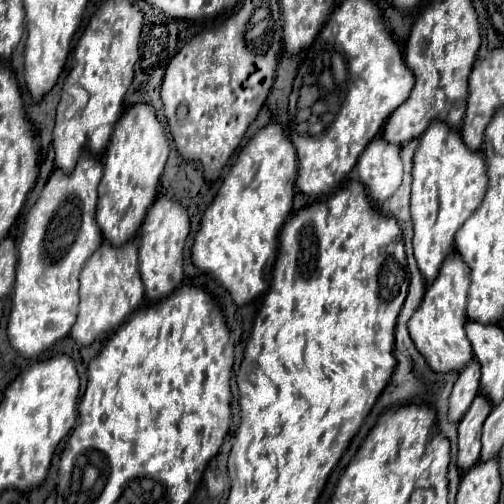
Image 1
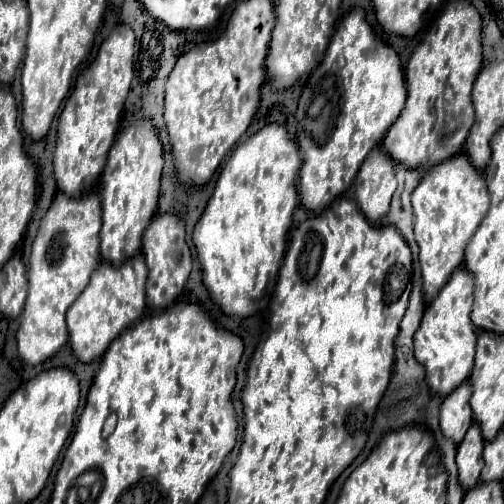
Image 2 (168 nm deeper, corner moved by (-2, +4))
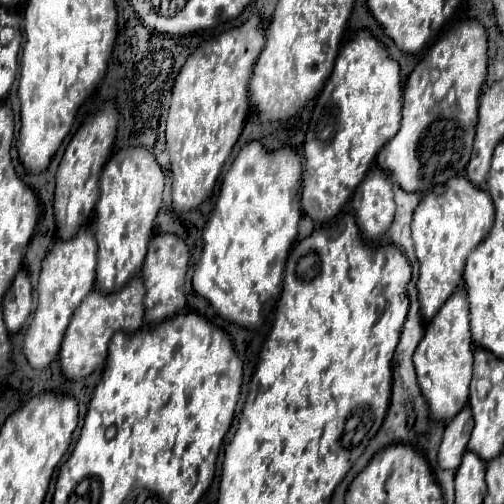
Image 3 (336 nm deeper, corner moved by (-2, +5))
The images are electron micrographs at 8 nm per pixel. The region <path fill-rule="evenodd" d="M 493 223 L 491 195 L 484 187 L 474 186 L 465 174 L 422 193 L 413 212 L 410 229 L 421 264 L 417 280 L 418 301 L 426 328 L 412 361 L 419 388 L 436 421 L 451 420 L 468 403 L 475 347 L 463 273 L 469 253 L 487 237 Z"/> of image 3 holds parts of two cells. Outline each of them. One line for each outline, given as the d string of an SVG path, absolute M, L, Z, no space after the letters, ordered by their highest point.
M466 175L450 178L445 184L436 186L431 191L422 193L419 205L413 212L410 229L414 242L417 260L419 260L420 271L417 280L418 301L420 314L424 323L428 323L432 316L437 314L439 308L444 306L444 302L451 296L456 288L464 285L463 273L466 266L467 257L474 248L487 237L494 223L494 205L491 195L484 187L474 186Z
M462 285L425 324L424 336L417 345L412 361L419 388L430 408L432 419L451 420L468 403L473 375L474 343L470 330L470 306L466 287Z

